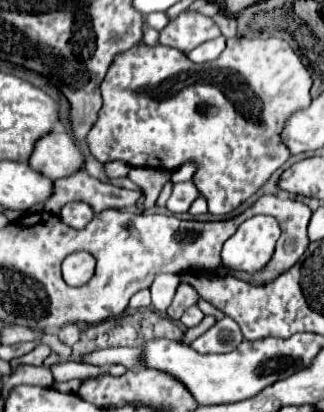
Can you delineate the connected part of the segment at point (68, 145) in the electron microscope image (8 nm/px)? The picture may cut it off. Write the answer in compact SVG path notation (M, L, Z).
M53 130L35 144L29 164L47 178L59 180L83 170L85 154L81 152L79 144L71 140L71 134Z

